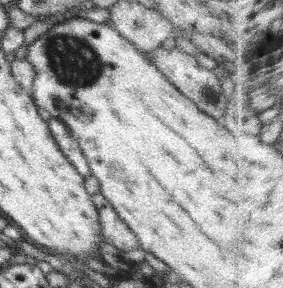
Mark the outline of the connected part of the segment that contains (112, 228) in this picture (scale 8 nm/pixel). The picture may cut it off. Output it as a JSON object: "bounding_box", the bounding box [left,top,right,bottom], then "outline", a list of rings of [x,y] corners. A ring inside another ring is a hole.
{"bounding_box":[91,193,140,251],"outline":[[[96,193],[91,196],[100,218],[100,227],[103,241],[110,243],[120,251],[138,249],[140,242],[134,232],[124,223],[123,219],[114,211],[112,204],[102,195]]]}

